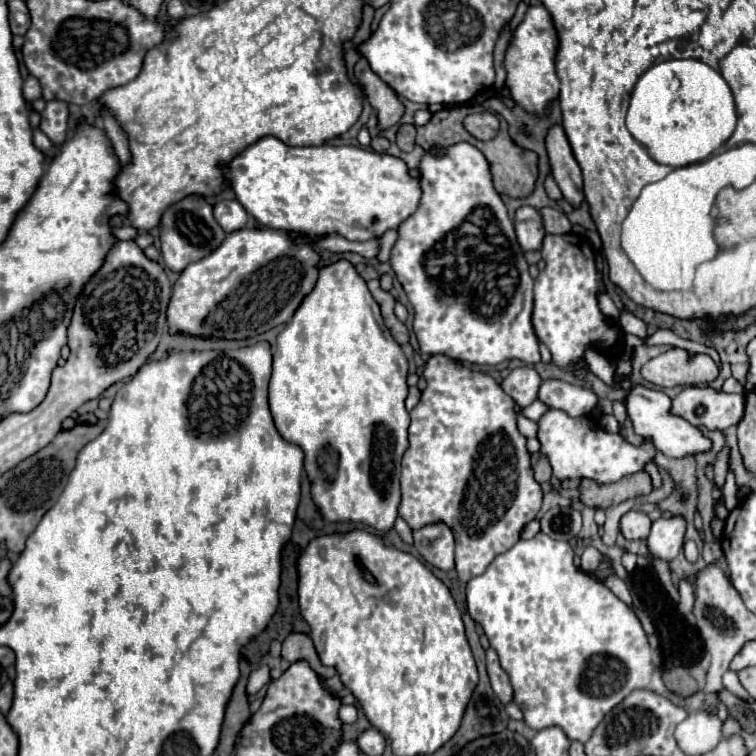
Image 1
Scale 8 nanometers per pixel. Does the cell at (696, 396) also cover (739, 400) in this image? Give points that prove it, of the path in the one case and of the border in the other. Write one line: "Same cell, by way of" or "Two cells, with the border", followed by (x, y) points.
Same cell, by way of (708, 396)

